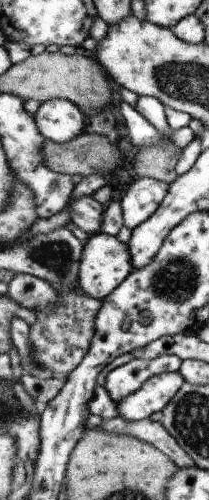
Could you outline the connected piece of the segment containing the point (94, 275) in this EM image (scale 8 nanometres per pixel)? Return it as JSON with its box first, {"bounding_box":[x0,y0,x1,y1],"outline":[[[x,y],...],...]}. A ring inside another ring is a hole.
{"bounding_box":[79,232,135,300],"outline":[[[99,232],[86,243],[81,262],[79,285],[90,296],[104,300],[117,292],[135,270],[130,243],[122,243],[116,236]]]}

